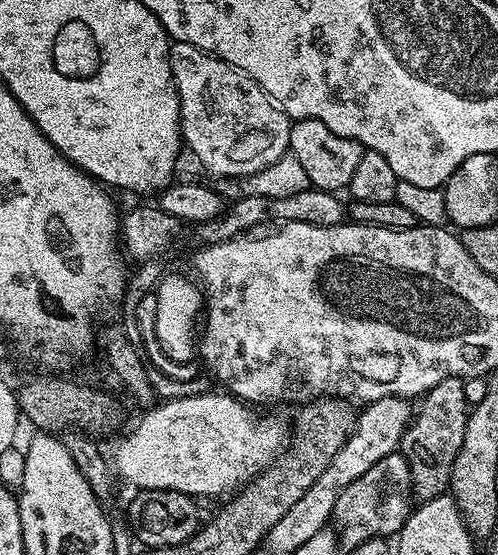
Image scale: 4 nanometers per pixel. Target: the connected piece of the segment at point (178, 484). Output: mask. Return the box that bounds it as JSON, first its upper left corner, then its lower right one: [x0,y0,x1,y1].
[112,391,291,498]

